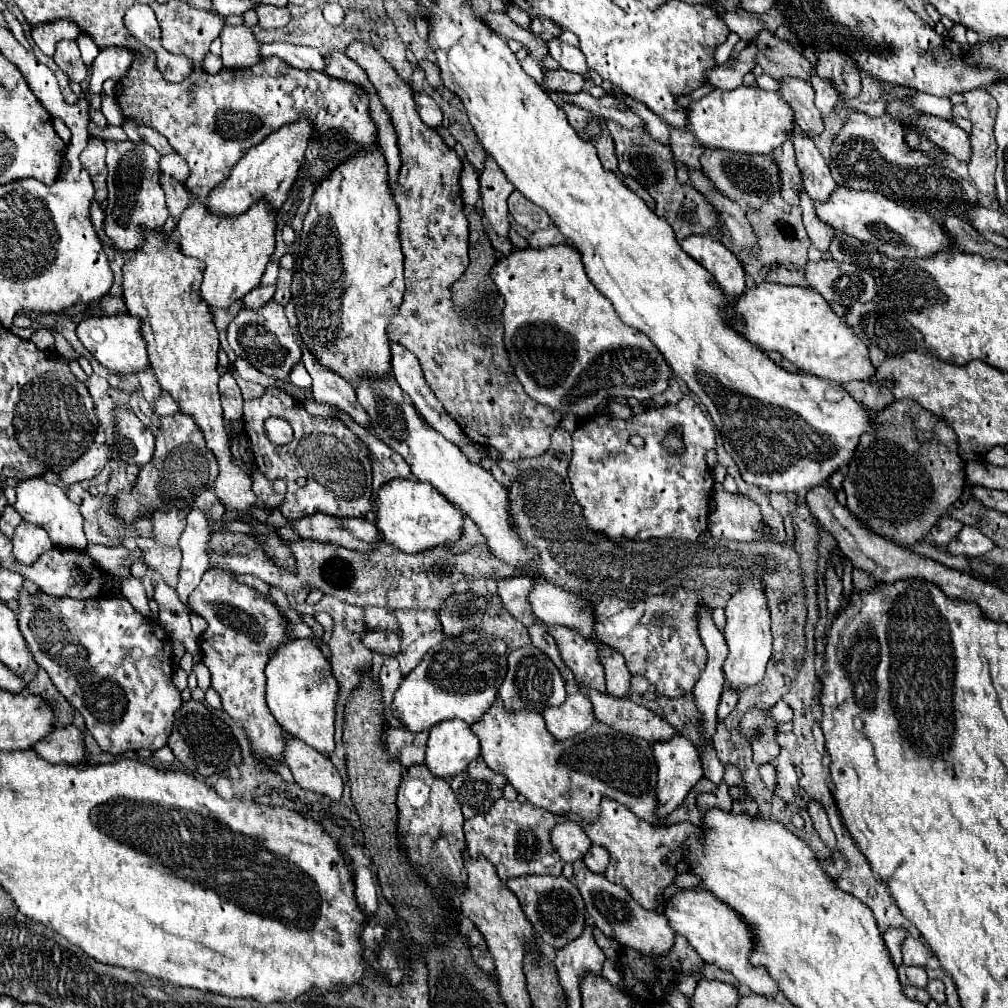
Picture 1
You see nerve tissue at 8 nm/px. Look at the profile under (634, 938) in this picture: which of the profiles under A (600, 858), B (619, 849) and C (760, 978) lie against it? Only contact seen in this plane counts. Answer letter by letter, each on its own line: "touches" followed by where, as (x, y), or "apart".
A: touches (590, 869)
B: touches (628, 891)
C: touches (668, 922)

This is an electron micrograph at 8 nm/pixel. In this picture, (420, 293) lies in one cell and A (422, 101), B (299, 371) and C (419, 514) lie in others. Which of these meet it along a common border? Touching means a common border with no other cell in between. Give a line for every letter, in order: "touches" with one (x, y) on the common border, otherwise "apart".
A: touches (419, 115)
B: apart
C: apart

